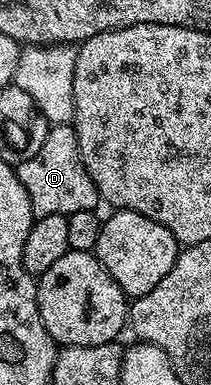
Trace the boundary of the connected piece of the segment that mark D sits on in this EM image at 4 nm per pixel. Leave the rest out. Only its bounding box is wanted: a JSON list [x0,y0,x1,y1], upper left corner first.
[17,124,100,218]

